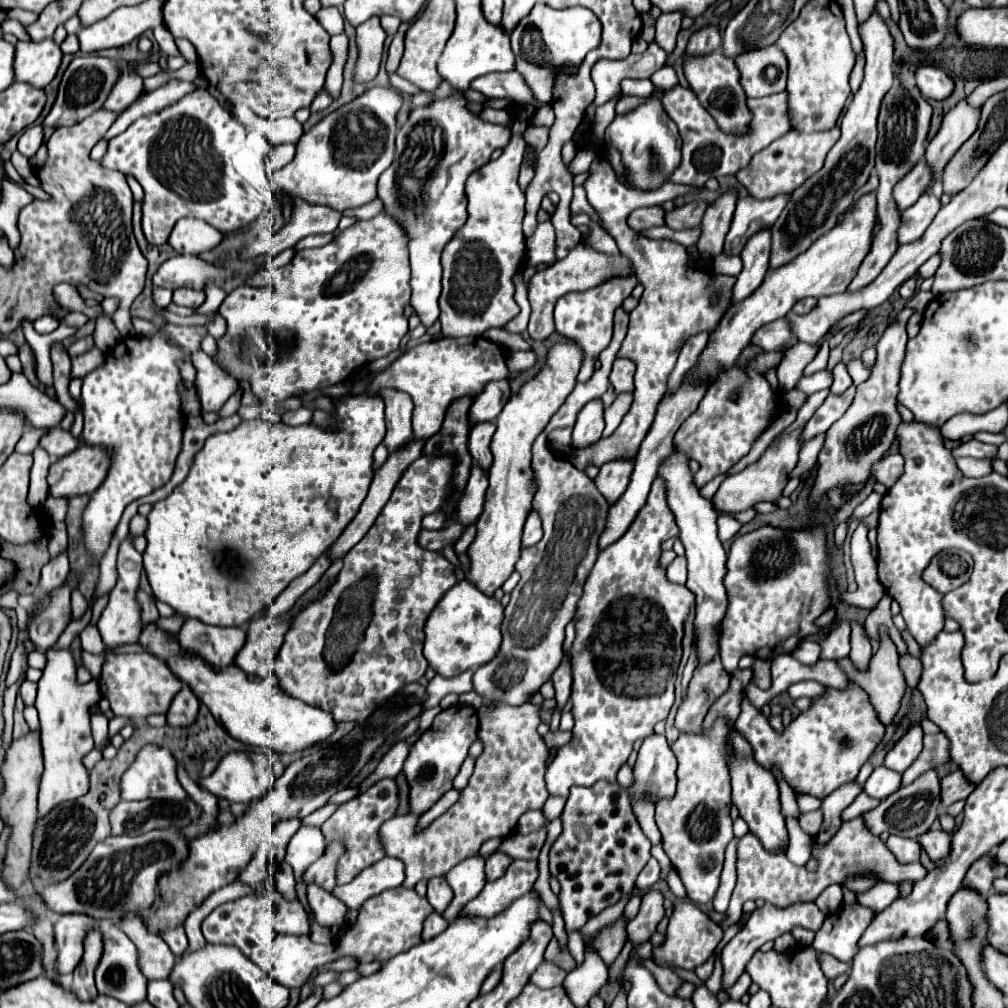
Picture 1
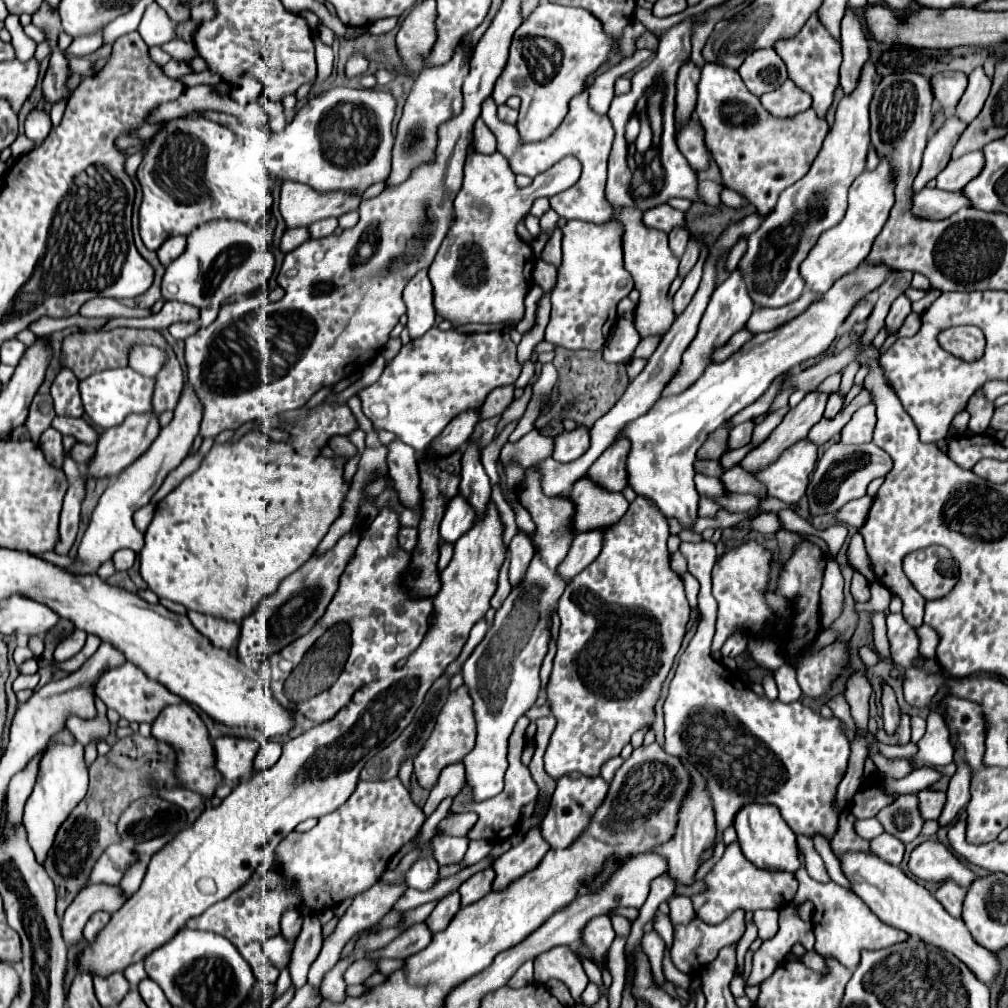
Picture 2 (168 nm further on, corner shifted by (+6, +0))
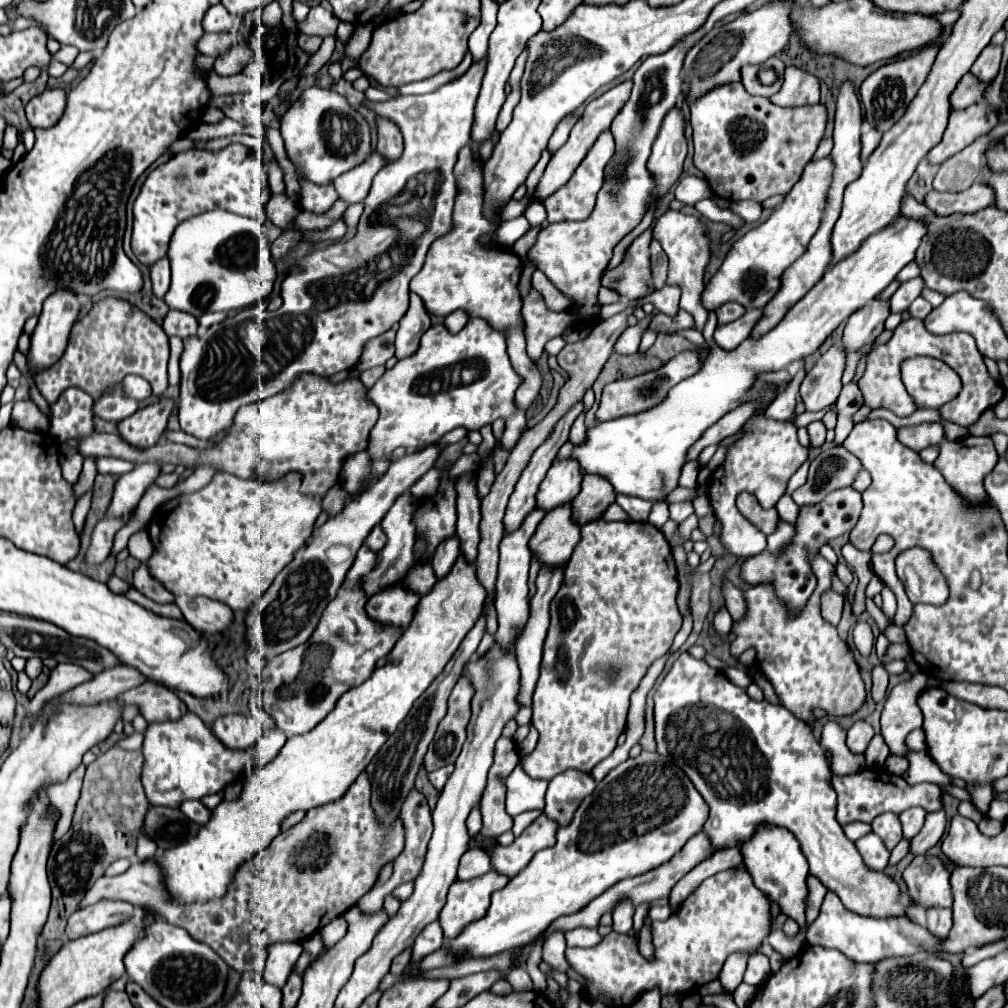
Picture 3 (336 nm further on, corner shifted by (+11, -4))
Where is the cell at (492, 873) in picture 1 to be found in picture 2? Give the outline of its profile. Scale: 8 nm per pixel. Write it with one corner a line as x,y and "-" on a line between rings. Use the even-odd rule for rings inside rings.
485,868
485,870
473,874
471,878
467,878
467,880
461,884
461,888
457,888
459,894
461,894
461,906
473,904
473,902
481,900
481,896
489,894
489,892
491,892
493,878
495,878
493,868

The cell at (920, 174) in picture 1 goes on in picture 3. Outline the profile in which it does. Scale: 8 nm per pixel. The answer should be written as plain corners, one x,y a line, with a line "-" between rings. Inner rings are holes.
984,102
972,104
964,110
954,110
948,120
948,128
942,136
942,142
928,152
928,162
938,166
950,156
958,154
962,148
970,146
978,136
988,134
998,124
996,112

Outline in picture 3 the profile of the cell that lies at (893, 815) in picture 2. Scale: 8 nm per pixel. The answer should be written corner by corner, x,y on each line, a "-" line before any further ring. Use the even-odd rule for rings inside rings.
886,812
880,814
874,822
872,822
872,832
878,834
886,848
892,850
900,840
902,840
902,832
900,832
900,818
894,812

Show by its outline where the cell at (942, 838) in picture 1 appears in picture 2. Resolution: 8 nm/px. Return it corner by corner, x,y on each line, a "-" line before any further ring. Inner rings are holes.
925,840
911,852
909,870
925,882
951,880
961,888
967,888
971,880
977,878
947,846
937,840

